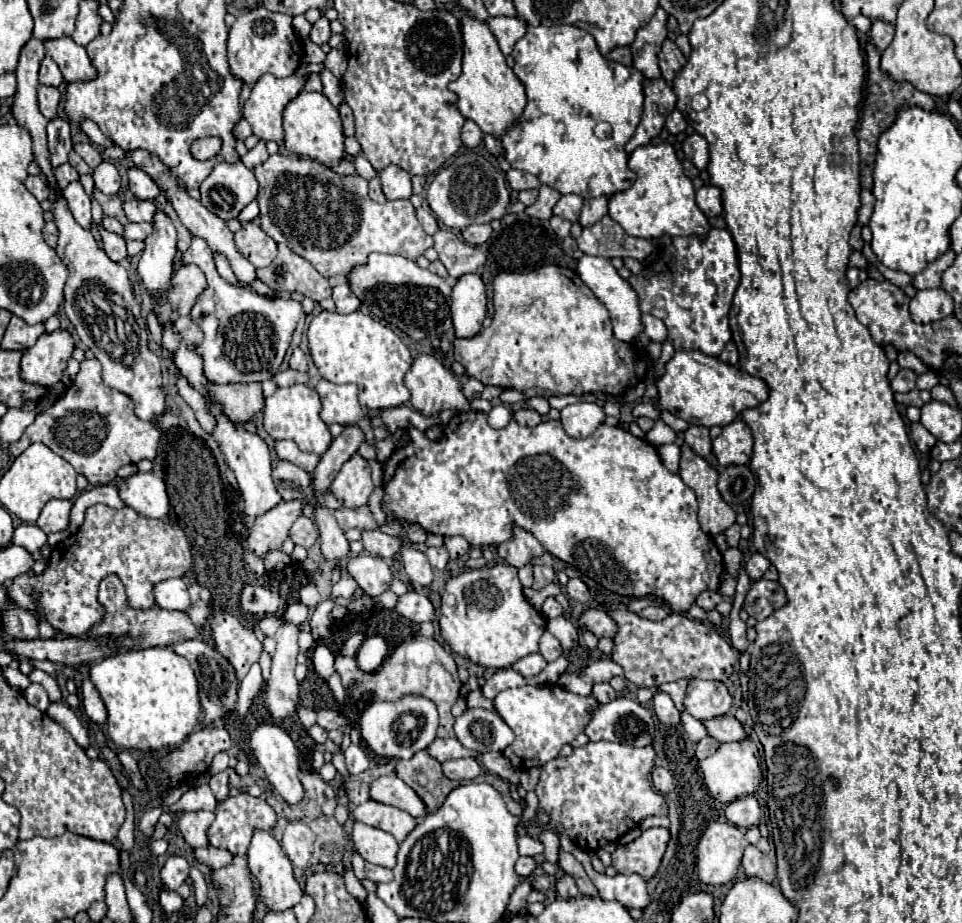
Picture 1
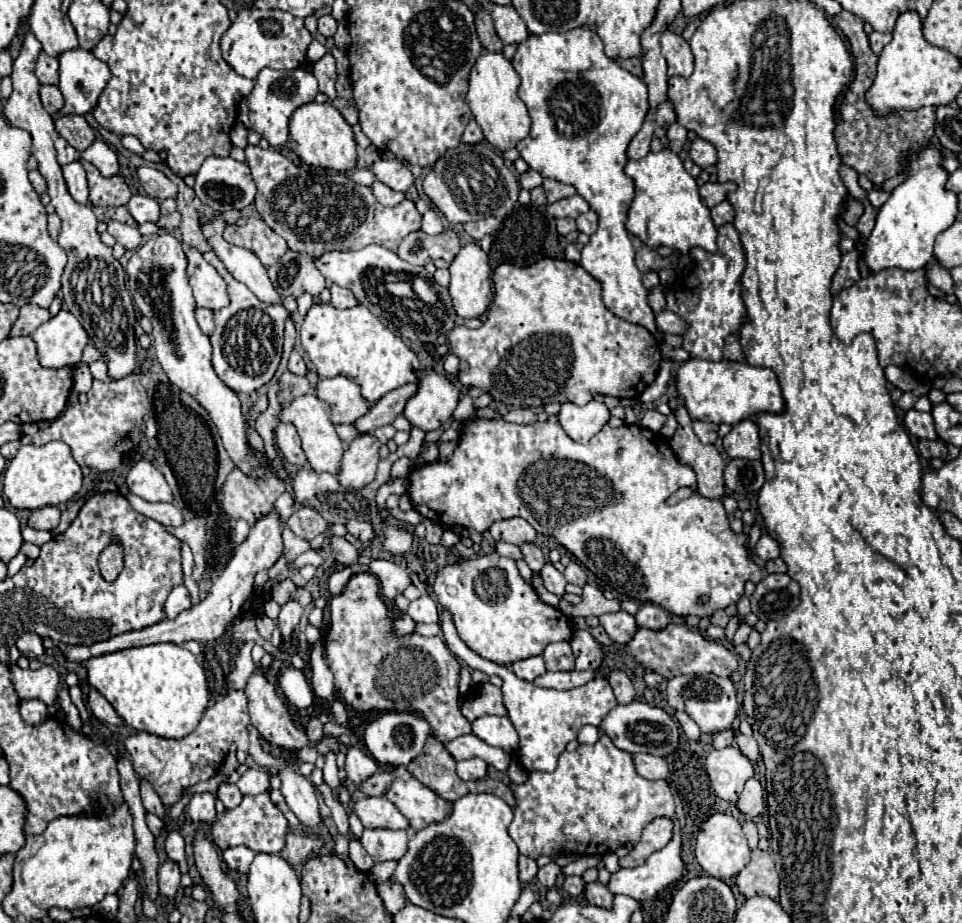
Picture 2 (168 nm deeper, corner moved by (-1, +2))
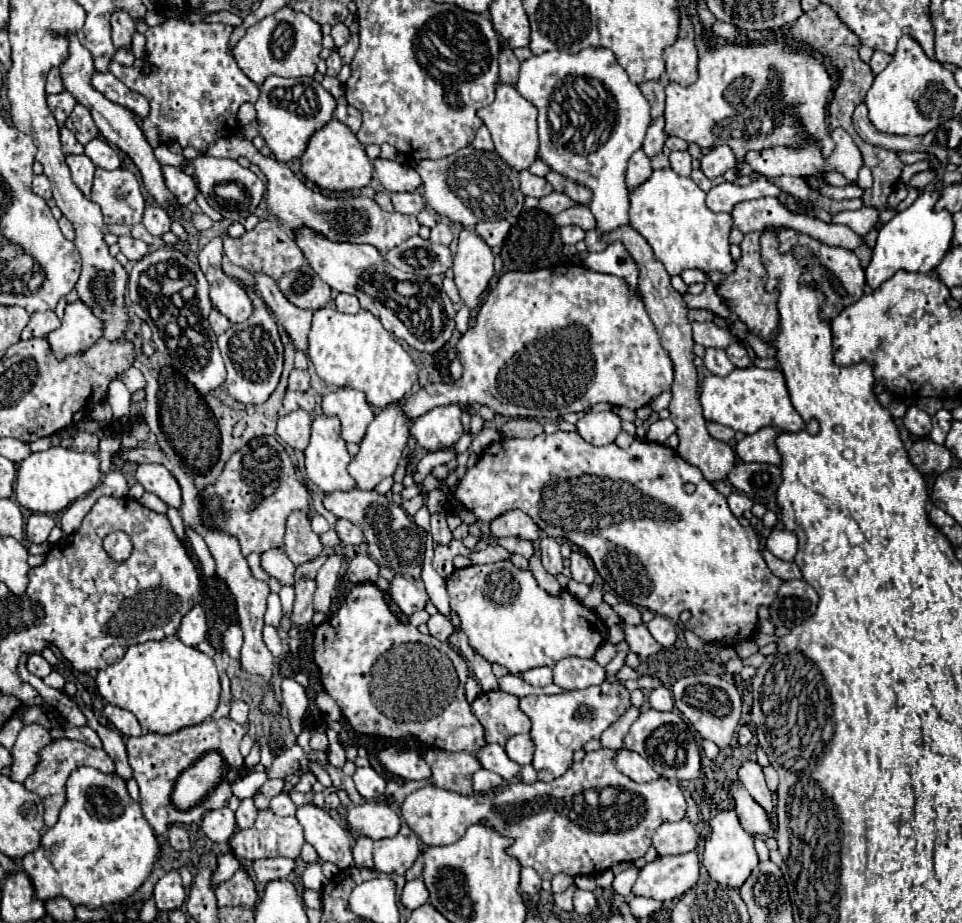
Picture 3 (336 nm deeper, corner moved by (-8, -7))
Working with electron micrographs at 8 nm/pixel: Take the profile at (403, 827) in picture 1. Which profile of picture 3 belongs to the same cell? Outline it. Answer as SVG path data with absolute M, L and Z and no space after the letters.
M372 801L352 807L348 811L348 825L356 835L366 835L370 839L384 839L394 837L400 831L402 819L390 805Z

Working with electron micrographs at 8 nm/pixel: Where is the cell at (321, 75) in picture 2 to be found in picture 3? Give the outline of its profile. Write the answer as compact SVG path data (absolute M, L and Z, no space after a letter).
M334 49L334 53L326 59L326 65L328 65L326 75L328 75L328 77L336 77L338 71L340 71L340 67L342 67L342 59L340 59L340 55L336 53L336 49Z

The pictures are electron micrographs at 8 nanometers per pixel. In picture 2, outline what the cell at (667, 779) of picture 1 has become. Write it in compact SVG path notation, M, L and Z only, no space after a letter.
M633 754L633 764L639 776L645 780L663 780L669 776L667 762L663 758L651 756L651 754Z

